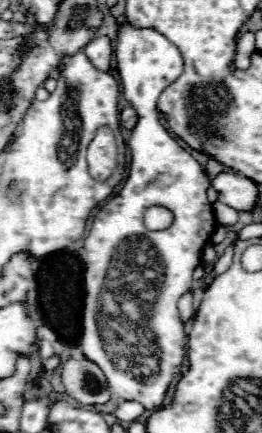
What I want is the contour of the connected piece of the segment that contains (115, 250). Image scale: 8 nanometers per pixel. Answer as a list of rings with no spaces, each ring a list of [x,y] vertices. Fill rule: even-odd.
[[[126,17],[118,21],[118,43],[116,43],[118,73],[122,81],[122,93],[126,101],[138,113],[138,125],[134,127],[128,149],[132,155],[130,171],[124,187],[108,203],[102,205],[92,221],[90,233],[84,239],[84,309],[82,309],[82,351],[96,363],[110,385],[112,395],[138,401],[148,411],[158,409],[164,403],[164,395],[170,383],[180,375],[186,357],[186,327],[178,315],[178,299],[192,287],[192,271],[200,265],[202,249],[208,237],[214,233],[214,211],[206,197],[208,179],[204,177],[202,165],[166,131],[160,123],[158,97],[160,93],[182,73],[182,55],[164,35],[154,29],[130,27]],[[152,205],[166,207],[174,213],[174,221],[164,231],[148,231],[142,223],[144,211]]]

